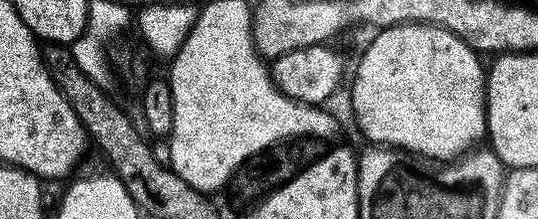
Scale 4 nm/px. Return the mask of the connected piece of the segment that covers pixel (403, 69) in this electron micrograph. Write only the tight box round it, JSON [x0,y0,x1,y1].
[353,24,486,160]

